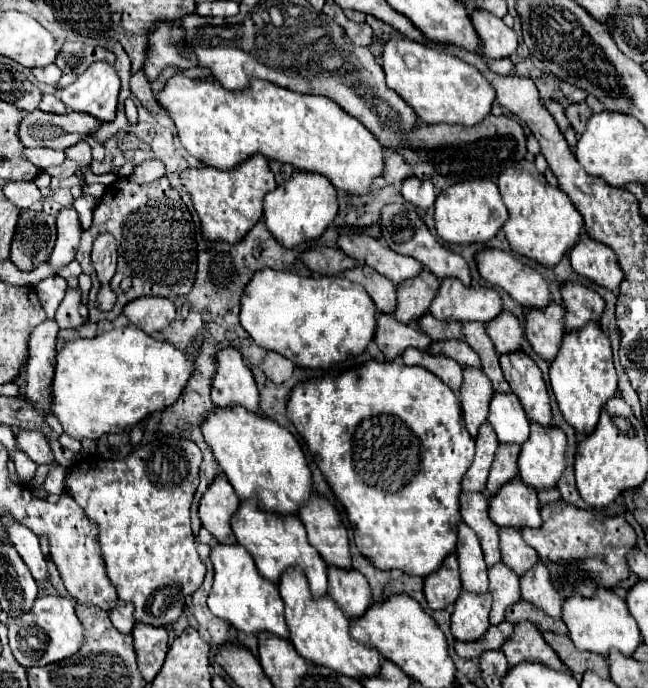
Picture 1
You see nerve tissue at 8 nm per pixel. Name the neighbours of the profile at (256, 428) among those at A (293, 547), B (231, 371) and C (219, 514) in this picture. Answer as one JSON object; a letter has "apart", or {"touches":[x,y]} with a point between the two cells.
{"A":{"touches":[267,510]},"B":{"touches":[237,405]},"C":{"touches":[231,485]}}

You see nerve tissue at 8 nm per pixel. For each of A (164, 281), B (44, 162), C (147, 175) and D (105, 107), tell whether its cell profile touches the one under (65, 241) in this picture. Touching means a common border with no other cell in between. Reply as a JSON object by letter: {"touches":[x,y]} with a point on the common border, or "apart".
{"A":{"touches":[79,244]},"B":"apart","C":"apart","D":"apart"}

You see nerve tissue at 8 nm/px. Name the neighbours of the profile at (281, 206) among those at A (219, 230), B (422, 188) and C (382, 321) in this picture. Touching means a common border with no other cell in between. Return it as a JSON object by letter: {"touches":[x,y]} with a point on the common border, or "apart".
{"A":{"touches":[263,200]},"B":"apart","C":"apart"}

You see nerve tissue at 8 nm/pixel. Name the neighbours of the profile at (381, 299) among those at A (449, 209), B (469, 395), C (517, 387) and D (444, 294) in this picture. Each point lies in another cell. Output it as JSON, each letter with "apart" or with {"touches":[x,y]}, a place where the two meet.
{"A":"apart","B":"apart","C":"apart","D":"apart"}

